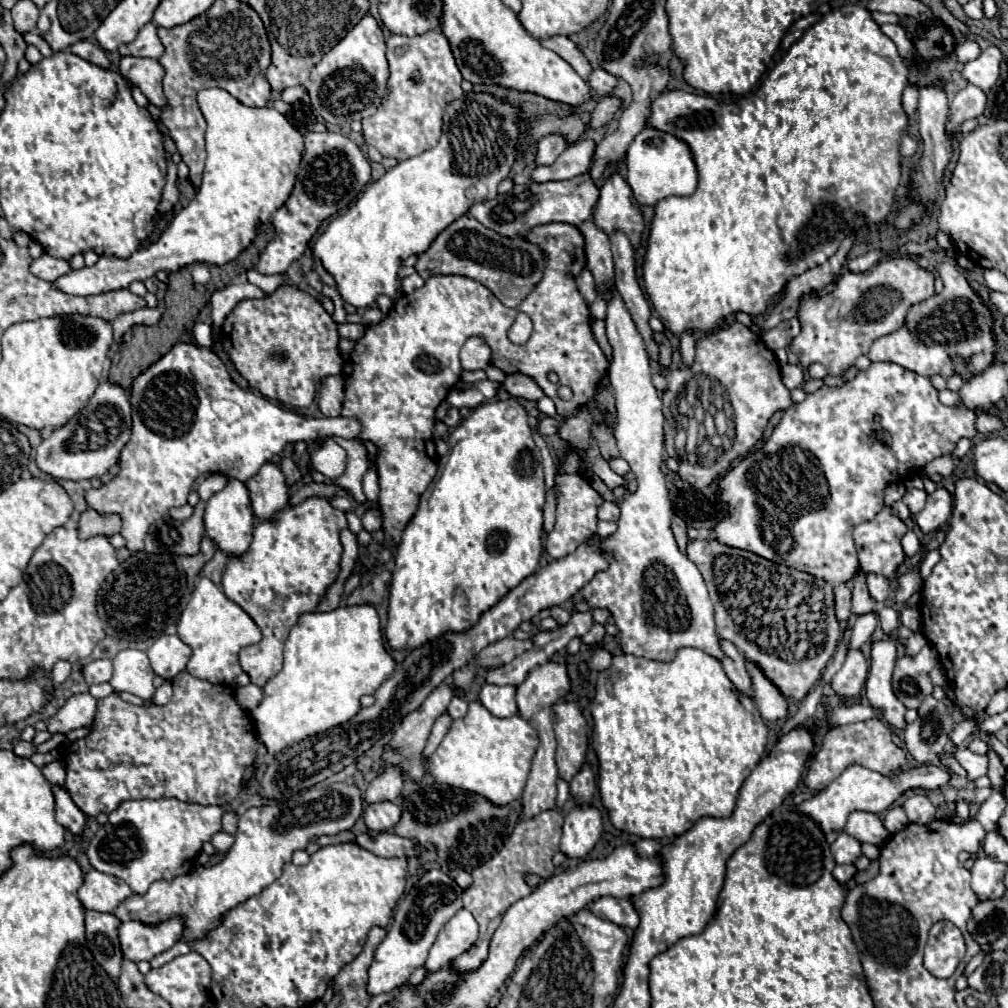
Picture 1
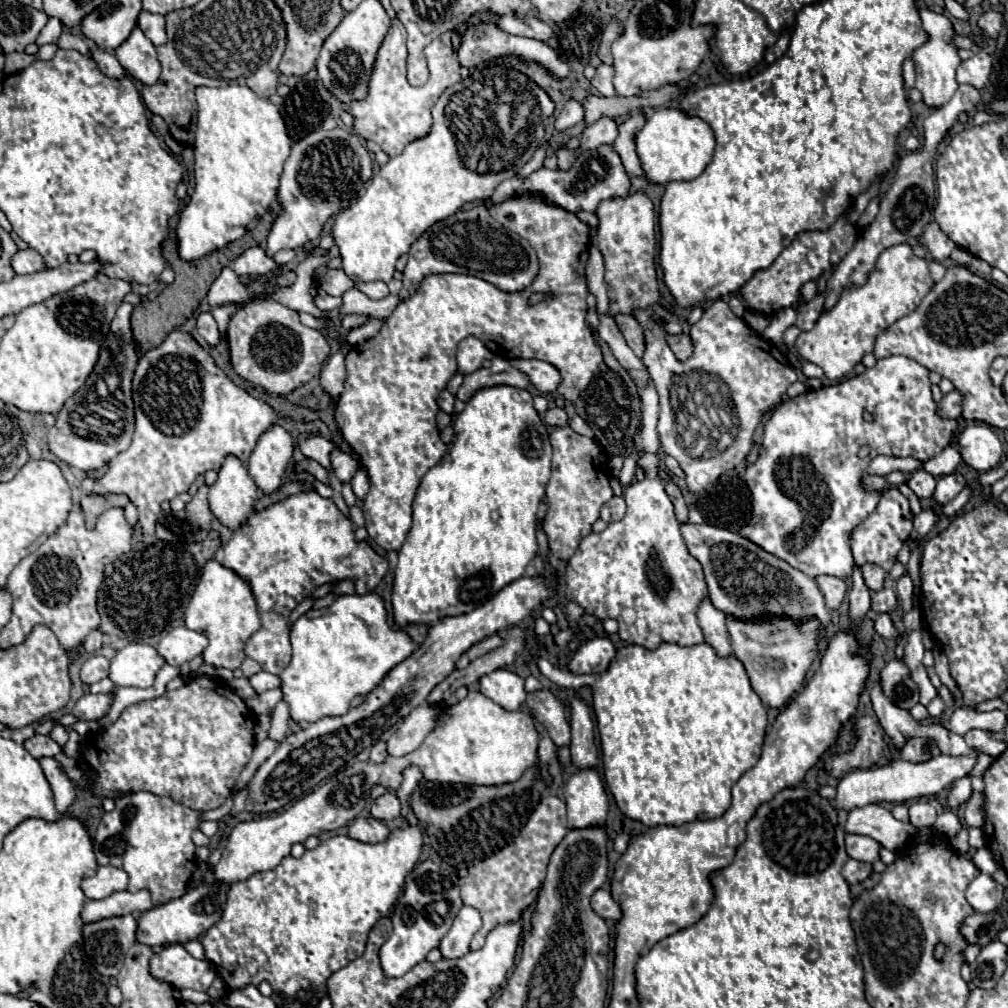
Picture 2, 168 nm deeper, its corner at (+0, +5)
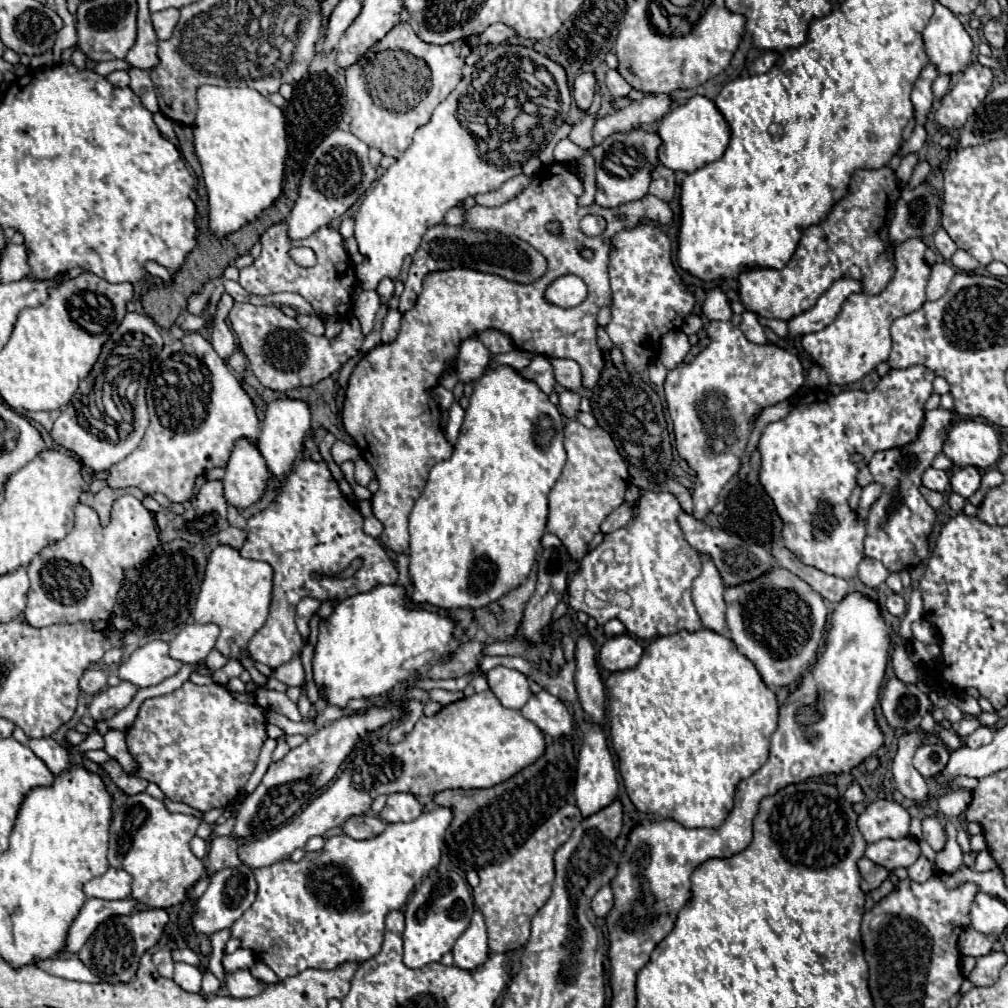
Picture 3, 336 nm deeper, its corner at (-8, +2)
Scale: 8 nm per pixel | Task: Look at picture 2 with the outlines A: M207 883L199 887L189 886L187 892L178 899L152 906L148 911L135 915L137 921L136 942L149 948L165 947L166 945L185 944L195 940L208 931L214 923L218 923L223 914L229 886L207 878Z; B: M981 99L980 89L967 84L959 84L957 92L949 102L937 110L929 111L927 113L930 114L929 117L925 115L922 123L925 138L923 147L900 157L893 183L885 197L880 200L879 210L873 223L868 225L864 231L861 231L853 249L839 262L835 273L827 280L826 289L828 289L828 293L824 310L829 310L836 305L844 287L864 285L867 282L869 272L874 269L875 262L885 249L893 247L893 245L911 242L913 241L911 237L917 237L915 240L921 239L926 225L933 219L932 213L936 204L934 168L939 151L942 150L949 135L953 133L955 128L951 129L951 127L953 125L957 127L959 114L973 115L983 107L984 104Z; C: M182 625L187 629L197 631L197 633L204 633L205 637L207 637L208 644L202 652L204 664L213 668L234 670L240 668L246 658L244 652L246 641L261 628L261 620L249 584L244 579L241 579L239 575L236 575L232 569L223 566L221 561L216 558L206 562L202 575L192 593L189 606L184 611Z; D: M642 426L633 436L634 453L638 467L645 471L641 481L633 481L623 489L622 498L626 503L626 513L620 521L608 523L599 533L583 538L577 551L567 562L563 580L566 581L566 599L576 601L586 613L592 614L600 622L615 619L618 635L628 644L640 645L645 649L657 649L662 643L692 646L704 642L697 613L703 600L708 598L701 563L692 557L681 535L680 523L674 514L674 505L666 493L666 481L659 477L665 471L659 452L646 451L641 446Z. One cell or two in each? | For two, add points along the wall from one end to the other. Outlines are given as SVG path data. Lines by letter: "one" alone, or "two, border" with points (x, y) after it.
A: one
B: one
C: one
D: one

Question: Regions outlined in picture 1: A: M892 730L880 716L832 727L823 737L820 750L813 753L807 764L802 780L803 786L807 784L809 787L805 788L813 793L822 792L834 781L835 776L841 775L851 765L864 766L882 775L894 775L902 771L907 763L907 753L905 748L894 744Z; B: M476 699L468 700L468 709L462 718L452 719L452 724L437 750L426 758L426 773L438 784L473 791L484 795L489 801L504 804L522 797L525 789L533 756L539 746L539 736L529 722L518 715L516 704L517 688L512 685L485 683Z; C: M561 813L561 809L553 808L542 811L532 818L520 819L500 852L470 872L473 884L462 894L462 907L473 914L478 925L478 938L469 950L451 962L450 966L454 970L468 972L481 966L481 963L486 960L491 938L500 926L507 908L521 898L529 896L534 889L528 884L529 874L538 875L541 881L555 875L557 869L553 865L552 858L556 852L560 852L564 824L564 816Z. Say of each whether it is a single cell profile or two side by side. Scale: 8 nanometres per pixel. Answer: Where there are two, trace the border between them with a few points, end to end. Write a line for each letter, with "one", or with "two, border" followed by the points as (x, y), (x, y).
A: one
B: two, border (475, 699), (479, 700), (498, 717), (517, 715)
C: one

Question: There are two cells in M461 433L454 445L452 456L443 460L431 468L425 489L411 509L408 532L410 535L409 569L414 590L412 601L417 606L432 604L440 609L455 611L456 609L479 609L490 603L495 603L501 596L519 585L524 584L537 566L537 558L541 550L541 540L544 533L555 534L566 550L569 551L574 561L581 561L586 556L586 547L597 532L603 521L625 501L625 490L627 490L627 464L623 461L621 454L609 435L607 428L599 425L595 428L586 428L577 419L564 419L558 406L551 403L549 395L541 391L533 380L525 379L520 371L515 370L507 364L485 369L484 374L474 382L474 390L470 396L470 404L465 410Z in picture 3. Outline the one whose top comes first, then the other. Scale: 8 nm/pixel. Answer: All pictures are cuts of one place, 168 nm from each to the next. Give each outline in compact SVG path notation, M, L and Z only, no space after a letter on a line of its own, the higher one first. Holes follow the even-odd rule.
M507 364L495 366L495 368L485 369L484 374L474 382L474 390L470 396L470 404L465 410L461 433L454 445L452 456L448 460L443 460L431 468L425 489L411 509L408 532L410 535L409 569L414 590L412 601L417 606L422 604L432 604L440 609L455 611L456 609L479 609L486 607L490 603L495 603L501 596L519 585L524 584L537 566L537 558L541 550L541 540L546 533L548 519L548 497L551 488L561 477L563 465L566 461L566 451L564 448L564 425L566 419L560 414L558 406L551 403L549 395L541 391L533 380L525 379L520 371L515 370Z
M568 419L564 425L564 448L566 461L563 465L561 477L555 482L548 497L548 519L546 533L555 534L566 550L569 551L574 561L581 561L586 556L586 547L597 532L603 521L625 501L625 490L627 490L627 464L623 461L621 454L609 435L607 428L599 425L595 428L586 428L577 419Z

